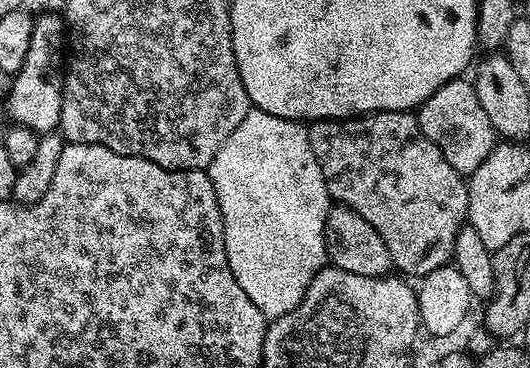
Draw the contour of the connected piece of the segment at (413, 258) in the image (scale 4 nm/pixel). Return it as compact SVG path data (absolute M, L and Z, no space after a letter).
M411 111L367 112L364 116L349 116L346 120L314 120L307 125L307 130L310 138L310 150L314 150L314 158L322 170L322 178L326 182L329 197L335 203L344 204L350 210L362 214L362 218L366 222L370 222L370 226L374 226L374 230L378 230L382 242L386 242L386 250L390 250L393 265L397 269L401 268L399 271L405 277L422 278L451 261L454 238L468 218L468 186L465 177L461 176L458 170L454 170L454 166L450 166L450 162L446 162L446 154L442 154L442 150L438 150L438 146L434 146L434 142L430 142L430 138L426 138L426 134L422 134L419 119Z

